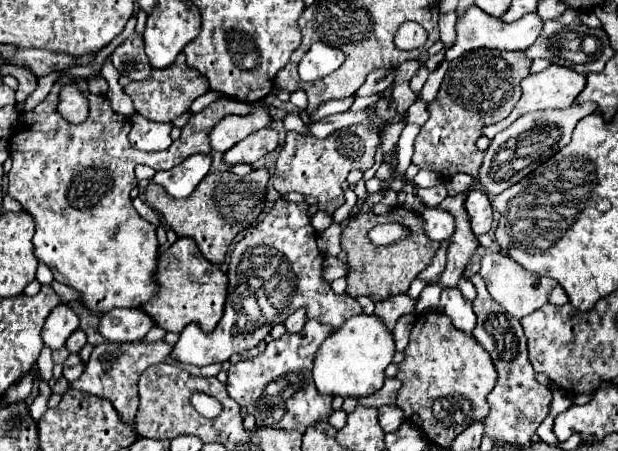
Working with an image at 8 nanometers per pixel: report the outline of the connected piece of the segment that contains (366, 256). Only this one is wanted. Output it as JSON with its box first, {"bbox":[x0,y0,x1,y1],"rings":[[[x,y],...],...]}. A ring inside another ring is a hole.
{"bbox":[341,207,439,301],"rings":[[[395,207],[389,213],[386,215],[373,215],[373,213],[355,215],[349,221],[349,227],[341,235],[341,247],[349,255],[349,265],[351,265],[351,273],[347,275],[347,295],[351,295],[351,297],[367,295],[373,301],[383,301],[389,295],[407,293],[409,283],[431,263],[433,255],[439,249],[439,243],[431,241],[425,235],[425,229],[423,229],[425,223],[421,223],[421,217],[417,213],[407,211],[403,207]],[[393,213],[397,213],[397,221],[391,219],[391,214]],[[389,222],[407,225],[413,231],[411,239],[403,239],[403,241],[399,241],[397,245],[391,245],[391,247],[375,247],[375,245],[371,245],[371,241],[367,239],[367,233],[376,225]]]}

